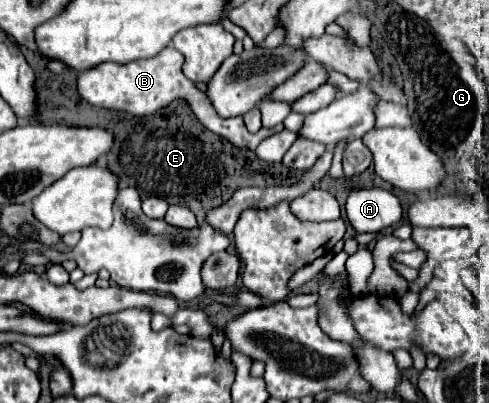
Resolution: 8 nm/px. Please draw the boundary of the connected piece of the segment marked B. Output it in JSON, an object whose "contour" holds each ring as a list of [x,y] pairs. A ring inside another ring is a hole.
{"contour":[[[174,47],[164,49],[164,53],[150,57],[150,59],[140,59],[140,61],[132,61],[132,63],[100,63],[92,69],[80,71],[78,73],[78,93],[82,99],[86,99],[90,105],[96,107],[106,107],[106,109],[118,109],[118,111],[128,111],[130,115],[152,115],[158,109],[170,105],[176,99],[184,99],[194,115],[198,117],[198,121],[206,127],[212,129],[212,133],[220,133],[222,137],[228,137],[232,143],[246,147],[246,149],[256,149],[258,143],[276,132],[284,129],[283,124],[279,124],[272,129],[260,129],[258,133],[250,133],[242,121],[242,117],[232,117],[232,119],[224,119],[216,113],[216,109],[212,107],[210,99],[192,83],[184,77],[182,73],[182,63],[184,63],[184,55],[180,55]]]}

